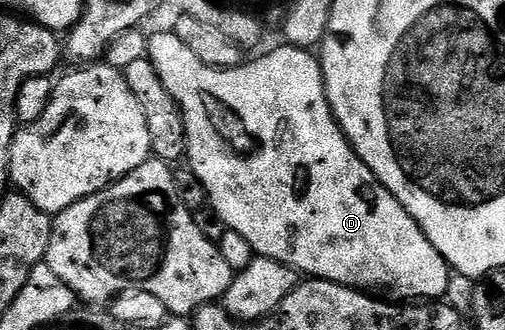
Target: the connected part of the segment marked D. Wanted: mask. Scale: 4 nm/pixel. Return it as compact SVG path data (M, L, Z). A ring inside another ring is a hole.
M169 31L166 32L158 32L155 36L149 37L148 58L156 74L160 74L160 82L164 82L164 90L168 90L168 94L182 112L182 121L186 131L185 159L189 167L194 169L196 178L200 178L204 186L209 207L213 208L229 231L240 234L244 242L254 247L257 255L287 264L289 268L293 268L295 272L306 278L327 280L359 290L390 288L391 294L394 295L391 297L401 298L406 302L434 302L447 295L452 275L450 265L428 242L428 238L420 230L412 214L408 214L408 210L400 206L398 199L379 182L376 174L372 174L372 170L368 170L364 161L355 154L353 146L350 145L350 139L343 134L337 118L334 117L334 111L330 109L322 77L322 66L319 57L313 51L293 46L281 46L282 48L260 57L259 60L247 59L237 68L213 68L211 64L200 62L200 58L196 58L196 54L192 54L192 50L184 42L180 42L178 36Z

